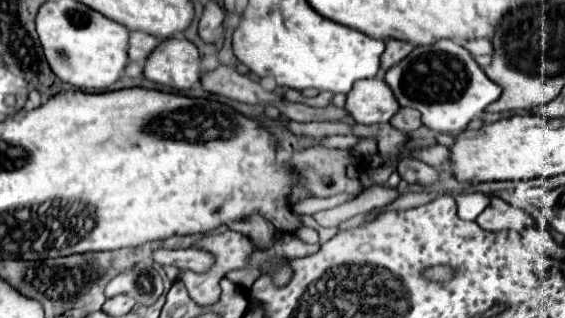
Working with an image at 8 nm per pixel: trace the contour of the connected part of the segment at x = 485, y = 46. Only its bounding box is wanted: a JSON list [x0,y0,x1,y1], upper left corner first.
[465,40,493,56]

